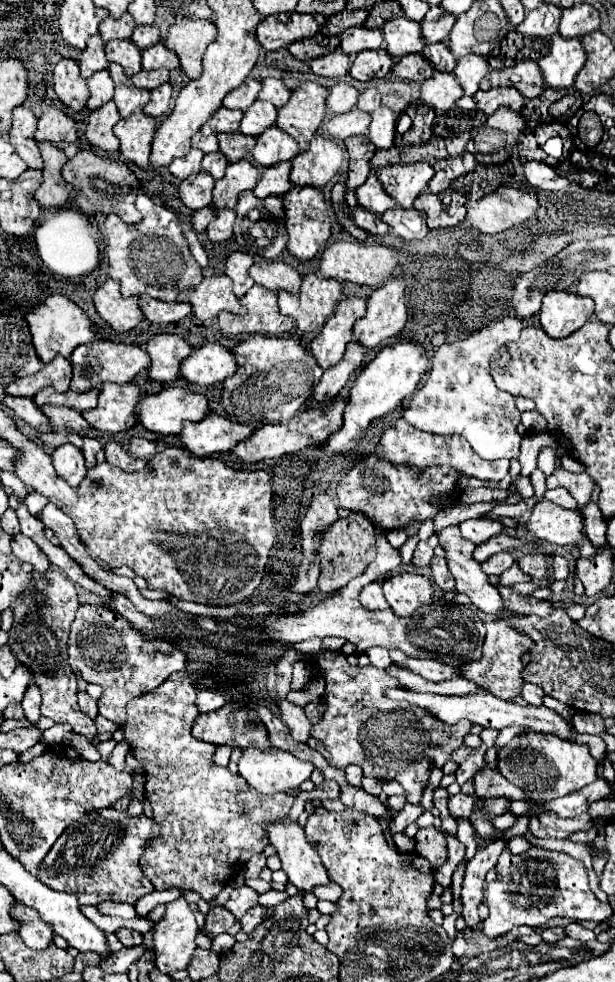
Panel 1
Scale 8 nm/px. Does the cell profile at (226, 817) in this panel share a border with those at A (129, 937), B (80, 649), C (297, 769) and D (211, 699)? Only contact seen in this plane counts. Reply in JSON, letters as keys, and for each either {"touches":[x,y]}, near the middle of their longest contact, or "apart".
{"A":"apart","B":{"touches":[146,693]},"C":{"touches":[256,788]},"D":{"touches":[196,704]}}

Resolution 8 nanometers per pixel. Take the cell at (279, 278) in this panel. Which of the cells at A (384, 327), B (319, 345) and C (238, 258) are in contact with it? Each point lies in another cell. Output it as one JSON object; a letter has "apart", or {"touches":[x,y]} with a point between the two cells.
{"A":"apart","B":"apart","C":{"touches":[249,273]}}

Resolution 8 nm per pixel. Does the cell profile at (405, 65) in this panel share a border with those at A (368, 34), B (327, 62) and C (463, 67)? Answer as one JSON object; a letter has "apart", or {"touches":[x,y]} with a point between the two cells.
{"A":"apart","B":"apart","C":"apart"}

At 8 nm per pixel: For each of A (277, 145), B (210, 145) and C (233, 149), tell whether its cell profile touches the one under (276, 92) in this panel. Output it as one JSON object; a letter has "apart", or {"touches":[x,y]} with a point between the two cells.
{"A":"apart","B":"apart","C":"apart"}

